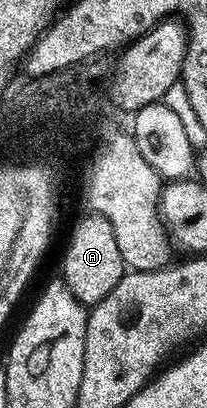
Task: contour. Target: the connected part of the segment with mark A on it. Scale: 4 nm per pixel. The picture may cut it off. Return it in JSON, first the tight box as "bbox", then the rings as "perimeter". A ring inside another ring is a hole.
{"bbox":[62,212,126,307],"perimeter":[[[89,212],[72,229],[68,237],[68,250],[64,253],[64,274],[62,280],[68,285],[77,300],[85,307],[97,305],[122,279],[126,266],[122,259],[122,251],[118,251],[116,228],[108,222],[107,217],[99,213]]]}

